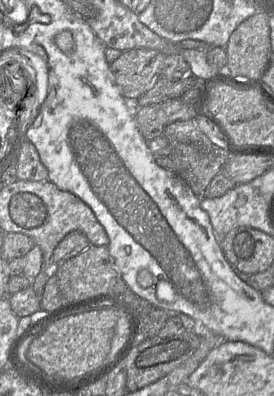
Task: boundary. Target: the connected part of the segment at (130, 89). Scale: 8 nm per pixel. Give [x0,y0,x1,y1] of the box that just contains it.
[110,48,165,99]

